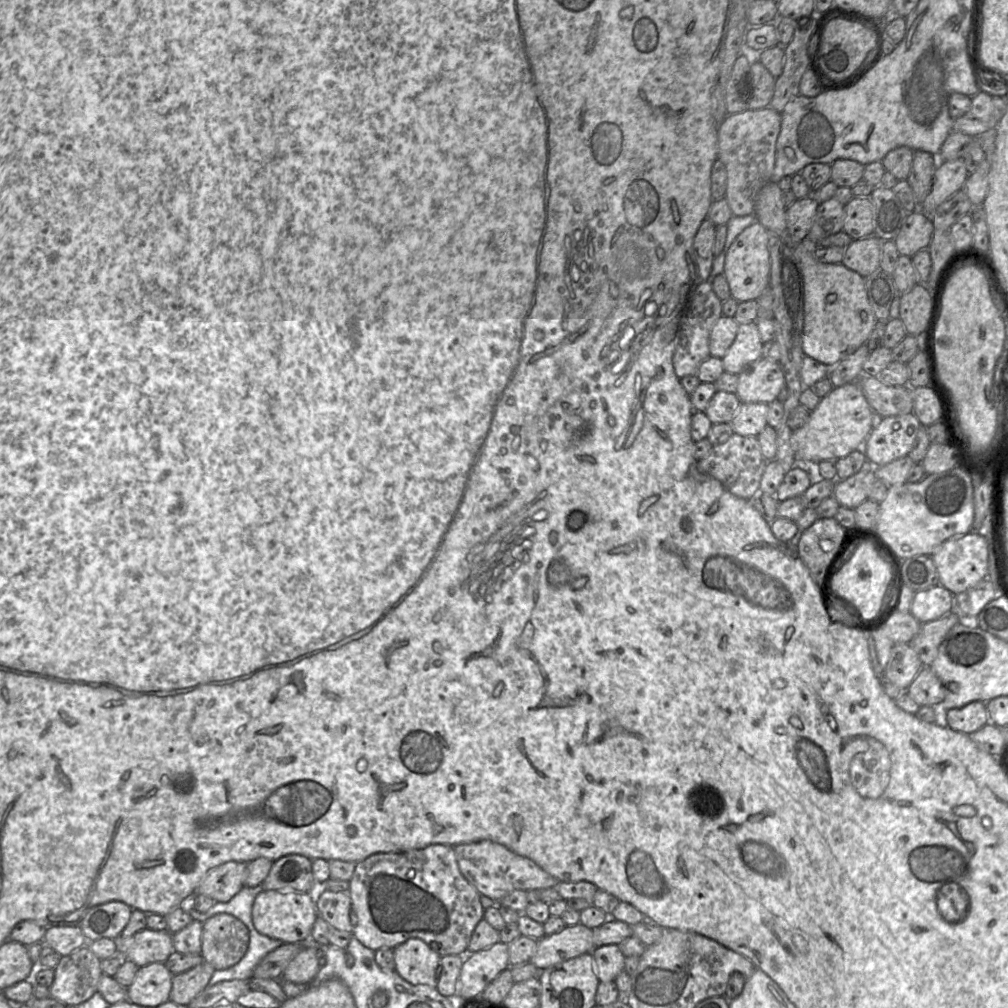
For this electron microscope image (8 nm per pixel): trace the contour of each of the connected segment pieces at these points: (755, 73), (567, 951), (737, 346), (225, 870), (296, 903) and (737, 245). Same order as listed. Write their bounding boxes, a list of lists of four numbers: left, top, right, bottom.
[[748,60,776,109],[530,922,593,970],[722,322,762,374],[195,861,247,902],[252,890,317,943],[724,223,770,302]]

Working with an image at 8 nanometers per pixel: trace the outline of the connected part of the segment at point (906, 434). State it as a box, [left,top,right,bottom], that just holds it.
[862,413,921,467]

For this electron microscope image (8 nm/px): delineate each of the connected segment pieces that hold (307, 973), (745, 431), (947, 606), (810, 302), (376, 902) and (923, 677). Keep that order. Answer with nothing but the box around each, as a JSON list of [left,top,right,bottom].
[[278,947,324,984],[730,403,768,436],[910,585,955,623],[792,240,878,368],[348,844,483,957],[907,665,945,706]]

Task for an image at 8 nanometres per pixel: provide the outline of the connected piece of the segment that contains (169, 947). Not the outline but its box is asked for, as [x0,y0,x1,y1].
[117,928,175,968]

